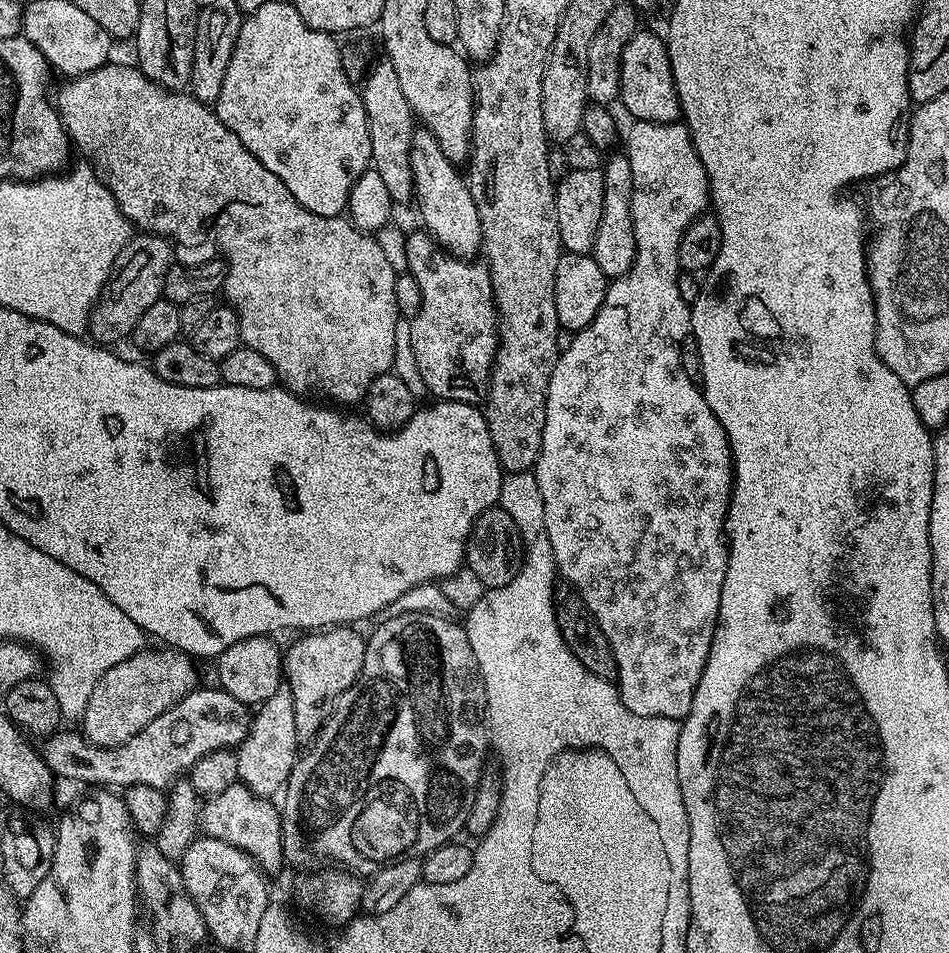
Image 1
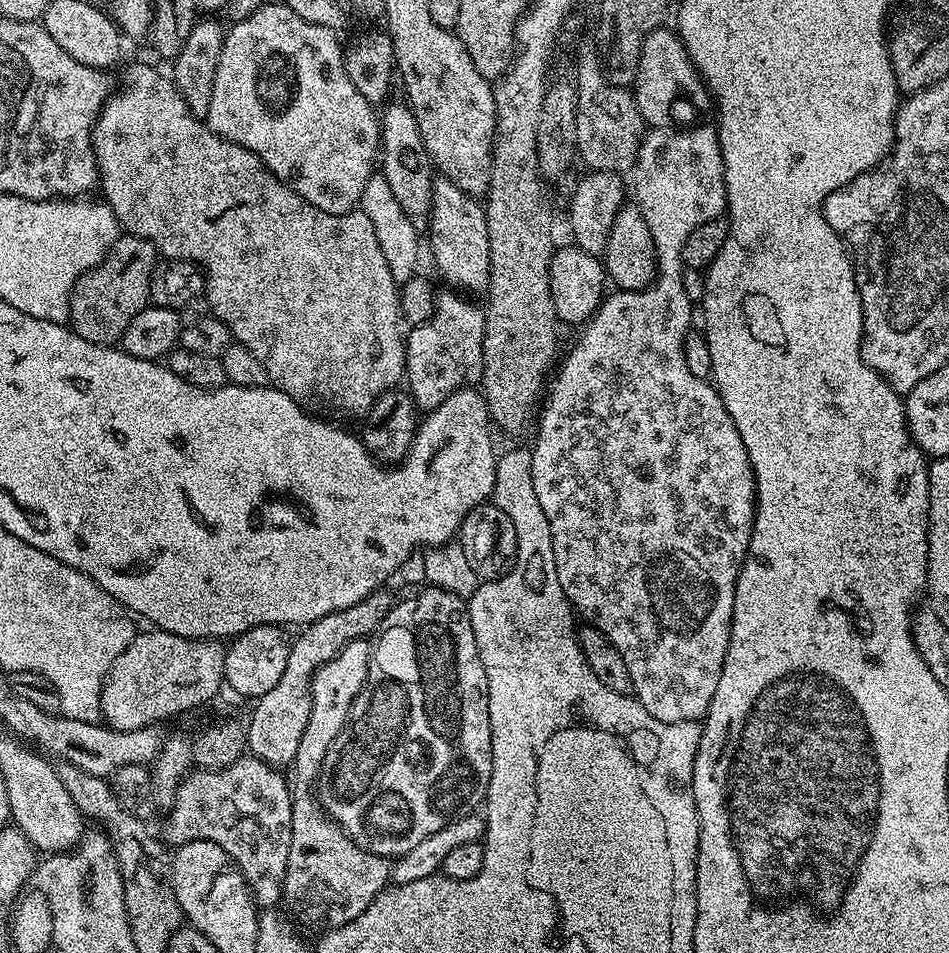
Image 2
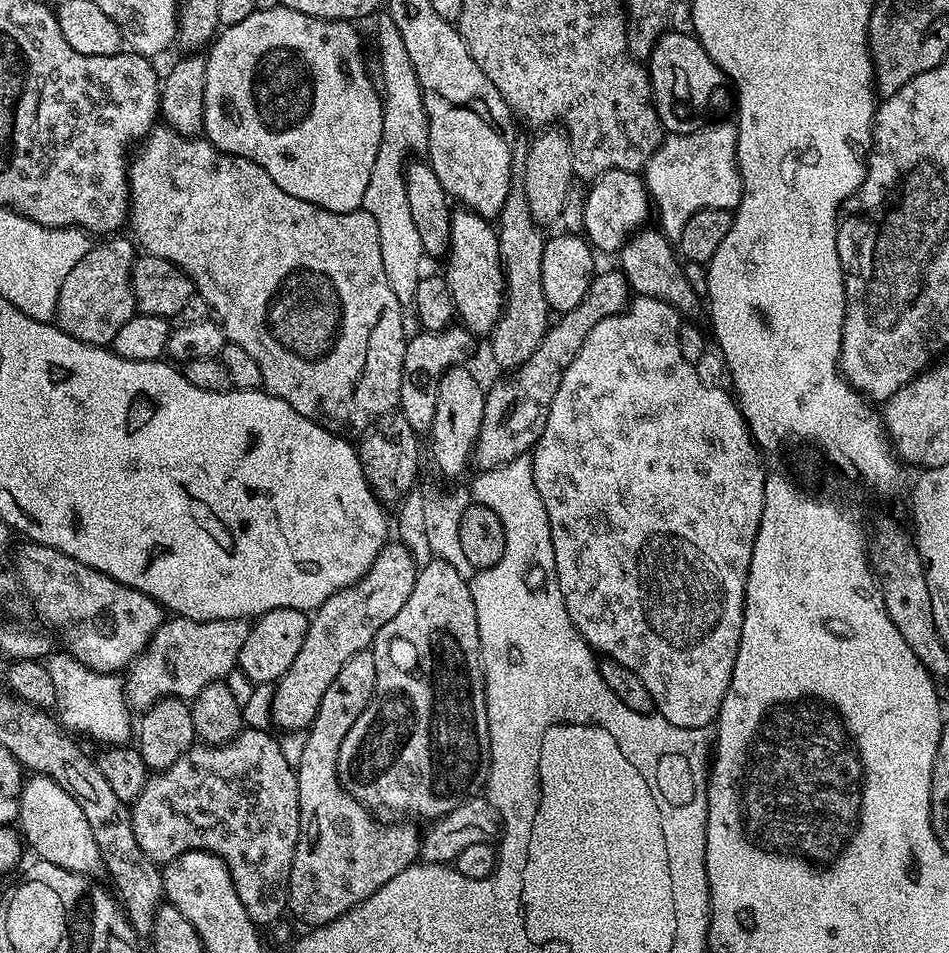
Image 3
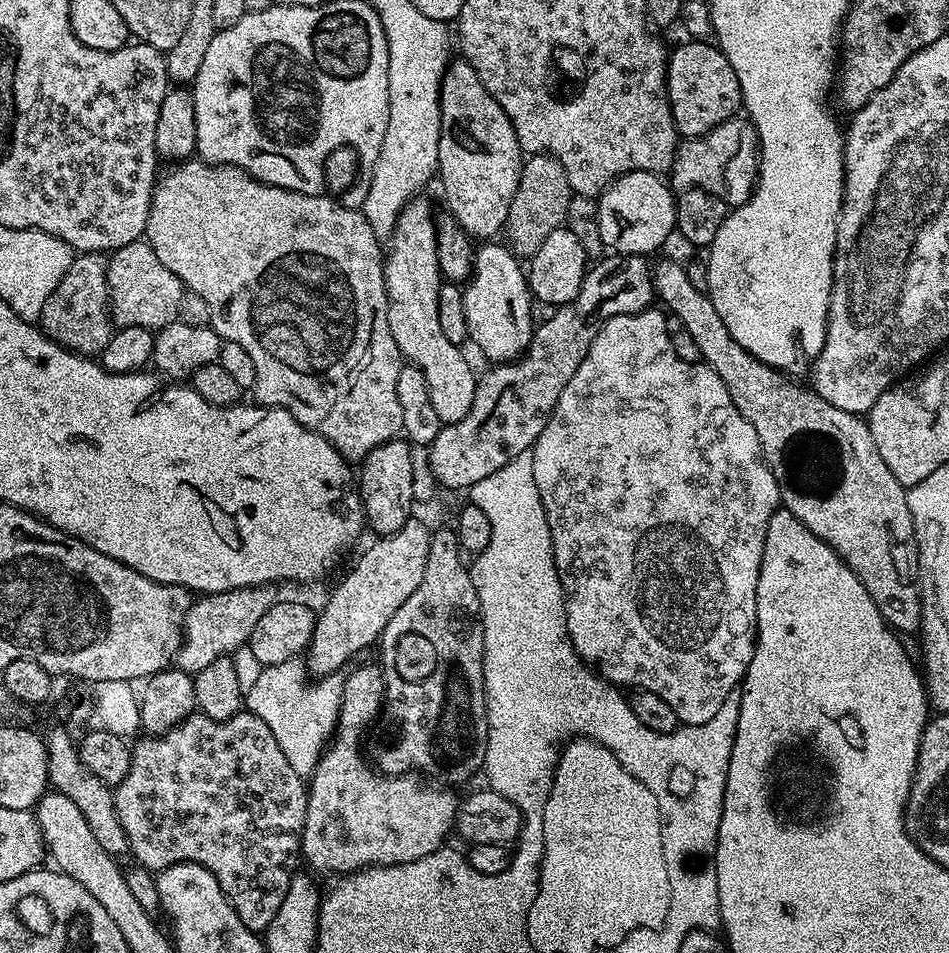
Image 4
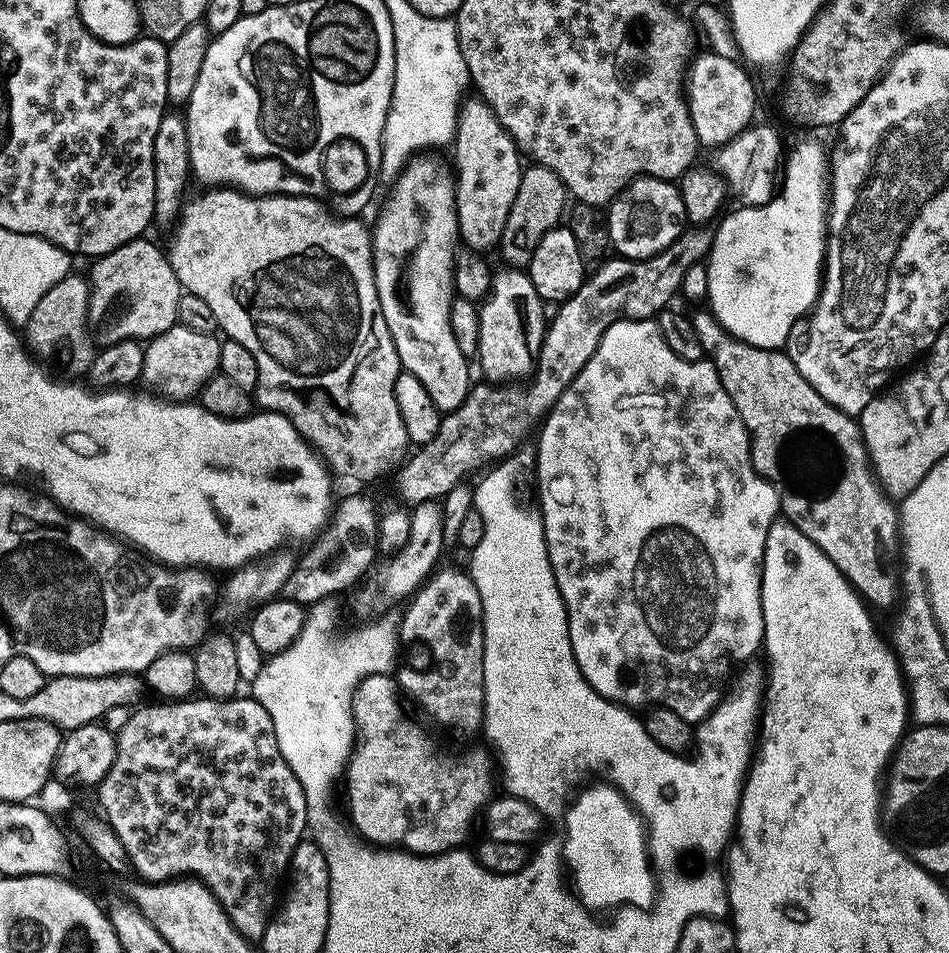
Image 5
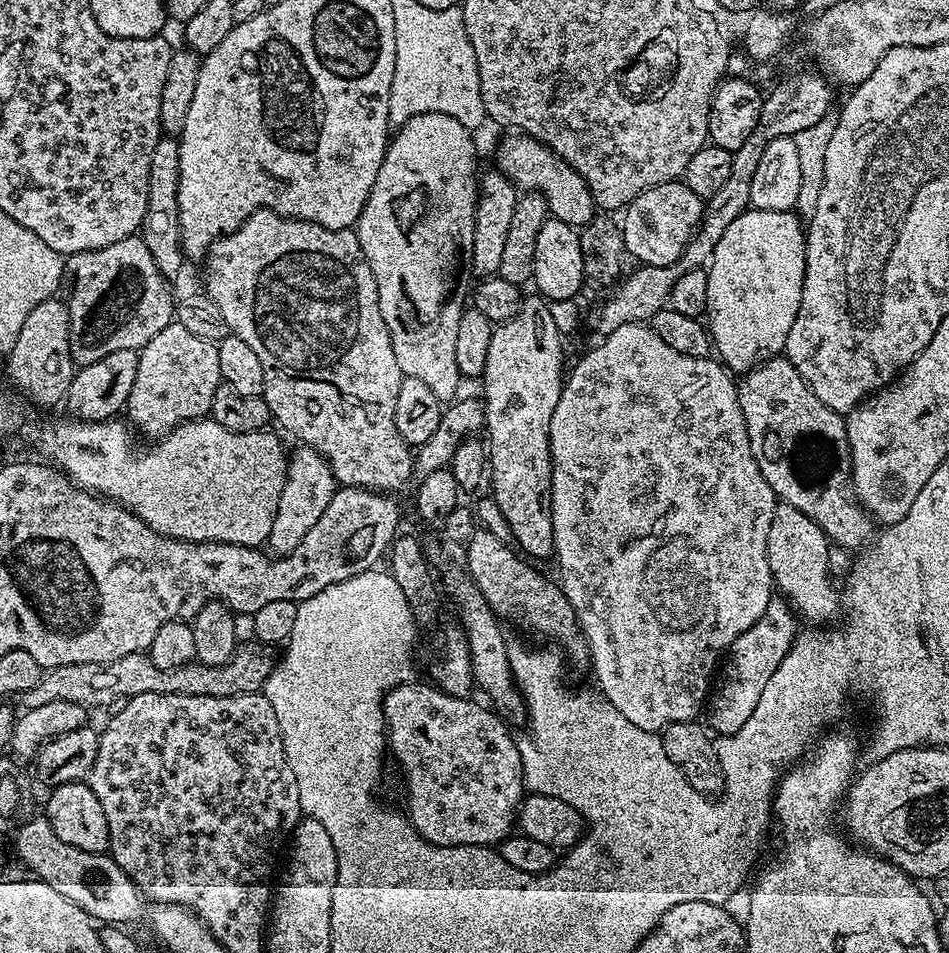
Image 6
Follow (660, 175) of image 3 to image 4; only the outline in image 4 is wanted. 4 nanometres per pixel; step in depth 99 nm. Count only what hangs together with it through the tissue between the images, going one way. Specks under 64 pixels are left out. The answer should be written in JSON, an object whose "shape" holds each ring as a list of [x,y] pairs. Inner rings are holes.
{"shape":[[[737,114],[731,120],[722,122],[716,128],[711,128],[703,136],[688,138],[677,147],[676,157],[670,169],[670,184],[673,189],[701,188],[718,198],[722,198],[729,206],[745,204],[752,196],[756,186],[756,174],[760,166],[760,140],[756,137],[756,128],[751,120]]]}

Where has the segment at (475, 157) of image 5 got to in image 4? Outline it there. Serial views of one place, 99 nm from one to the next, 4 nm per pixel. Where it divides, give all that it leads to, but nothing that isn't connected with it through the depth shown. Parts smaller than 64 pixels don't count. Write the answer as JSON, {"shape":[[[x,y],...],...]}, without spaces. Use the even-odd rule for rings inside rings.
{"shape":[[[463,58],[453,59],[449,63],[447,72],[444,73],[444,81],[440,87],[440,137],[438,138],[438,158],[440,166],[438,169],[438,181],[444,187],[444,200],[447,211],[451,212],[452,216],[462,226],[462,230],[467,232],[469,237],[475,238],[480,242],[488,242],[491,236],[496,236],[505,231],[508,215],[510,214],[510,202],[514,202],[514,190],[518,190],[518,178],[522,167],[522,153],[520,143],[516,137],[514,126],[510,122],[510,118],[506,118],[506,114],[502,110],[502,106],[498,106],[498,102],[488,93],[486,86],[482,86],[482,82],[478,78],[478,74],[474,70],[474,66],[470,66],[468,61]]]}

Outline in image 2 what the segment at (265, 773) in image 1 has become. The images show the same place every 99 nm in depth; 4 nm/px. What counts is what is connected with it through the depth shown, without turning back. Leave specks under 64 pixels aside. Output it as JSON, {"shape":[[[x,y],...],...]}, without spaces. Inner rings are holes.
{"shape":[[[385,590],[370,593],[362,602],[350,606],[346,610],[338,610],[334,614],[326,614],[307,625],[297,640],[291,641],[286,658],[286,671],[278,683],[266,694],[255,701],[252,717],[246,720],[248,734],[247,751],[258,759],[266,761],[273,768],[280,770],[291,765],[298,754],[298,746],[302,742],[302,733],[306,731],[306,722],[310,722],[310,706],[312,705],[312,675],[321,668],[344,644],[351,640],[362,640],[371,637],[392,609],[394,597]]]}

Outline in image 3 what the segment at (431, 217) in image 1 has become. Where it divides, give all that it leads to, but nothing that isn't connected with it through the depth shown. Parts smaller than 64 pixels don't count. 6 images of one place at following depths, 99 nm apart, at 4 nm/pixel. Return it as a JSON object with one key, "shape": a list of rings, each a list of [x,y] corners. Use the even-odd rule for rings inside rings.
{"shape":[[[467,210],[453,215],[450,226],[450,242],[446,263],[446,279],[450,294],[456,303],[457,317],[473,337],[487,337],[495,328],[496,320],[504,313],[504,266],[498,262],[496,232],[490,230],[489,221]]]}

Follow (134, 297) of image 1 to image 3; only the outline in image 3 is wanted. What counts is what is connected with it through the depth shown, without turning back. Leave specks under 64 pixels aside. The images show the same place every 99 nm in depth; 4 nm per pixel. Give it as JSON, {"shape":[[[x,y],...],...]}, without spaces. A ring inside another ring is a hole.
{"shape":[[[116,234],[103,242],[93,243],[86,258],[66,274],[66,282],[62,282],[62,290],[58,290],[56,327],[87,344],[111,345],[114,334],[126,326],[131,316],[137,315],[132,293],[132,264],[136,261],[138,248],[125,236]]]}

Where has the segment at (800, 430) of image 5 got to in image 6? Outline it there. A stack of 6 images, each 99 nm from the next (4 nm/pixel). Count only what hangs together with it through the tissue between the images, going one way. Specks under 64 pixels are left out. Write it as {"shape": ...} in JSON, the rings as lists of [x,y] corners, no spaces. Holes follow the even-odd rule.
{"shape":[[[780,354],[743,373],[739,377],[736,393],[738,406],[742,406],[742,418],[746,418],[746,434],[750,438],[754,462],[758,462],[762,478],[770,482],[770,490],[774,490],[777,501],[802,510],[802,514],[813,520],[833,545],[863,549],[873,539],[874,521],[860,507],[852,491],[852,459],[848,453],[845,417],[819,400],[802,374],[798,374],[792,363]]]}

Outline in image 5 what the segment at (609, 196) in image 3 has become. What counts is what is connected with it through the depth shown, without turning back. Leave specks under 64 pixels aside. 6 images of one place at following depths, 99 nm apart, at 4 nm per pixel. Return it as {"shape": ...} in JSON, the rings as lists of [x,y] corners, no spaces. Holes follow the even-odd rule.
{"shape":[[[641,176],[623,188],[606,208],[608,239],[625,260],[649,260],[666,250],[686,227],[682,194],[673,181]]]}

